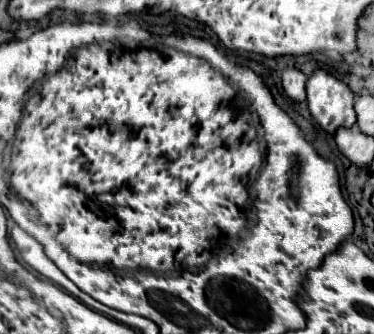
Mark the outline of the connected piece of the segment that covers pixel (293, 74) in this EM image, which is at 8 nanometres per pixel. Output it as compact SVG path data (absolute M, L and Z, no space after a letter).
M288 67L284 69L282 73L282 85L284 85L284 91L288 97L292 97L294 101L304 101L306 99L306 75L296 69L296 67Z

